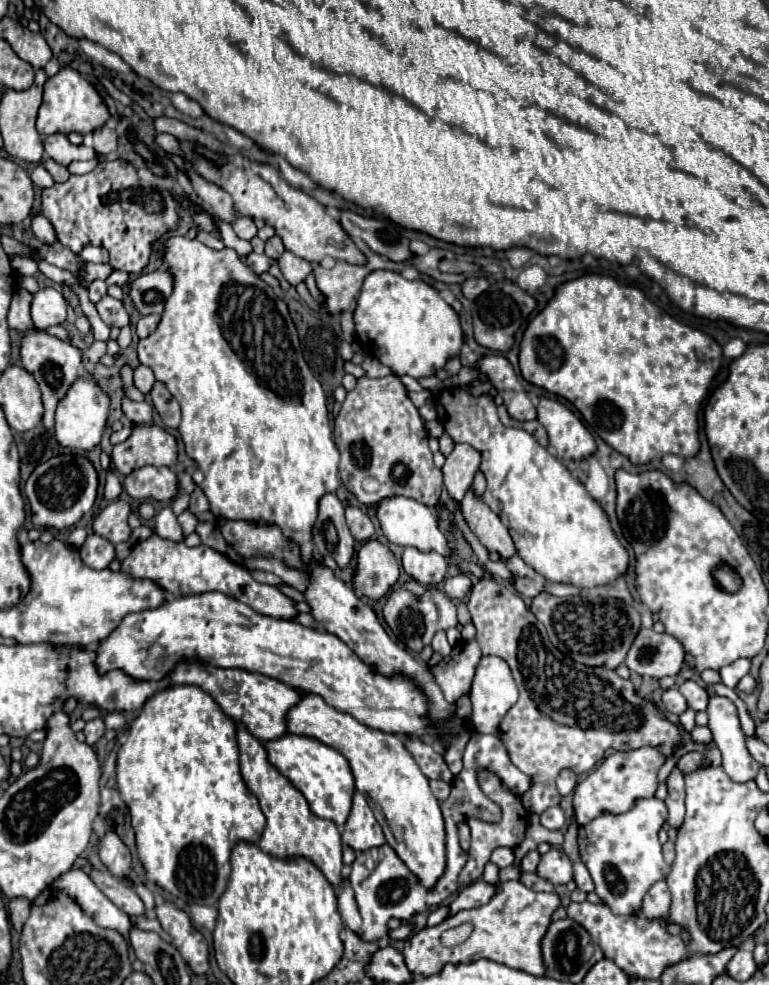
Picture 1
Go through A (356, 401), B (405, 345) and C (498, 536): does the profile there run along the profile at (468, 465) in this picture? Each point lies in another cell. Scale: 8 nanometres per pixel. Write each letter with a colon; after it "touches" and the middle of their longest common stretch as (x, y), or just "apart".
A: touches (443, 480)
B: apart
C: touches (464, 495)

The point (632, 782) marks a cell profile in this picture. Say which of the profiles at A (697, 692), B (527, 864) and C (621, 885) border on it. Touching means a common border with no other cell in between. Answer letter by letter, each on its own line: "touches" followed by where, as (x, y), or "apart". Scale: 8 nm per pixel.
A: apart
B: apart
C: touches (616, 813)

